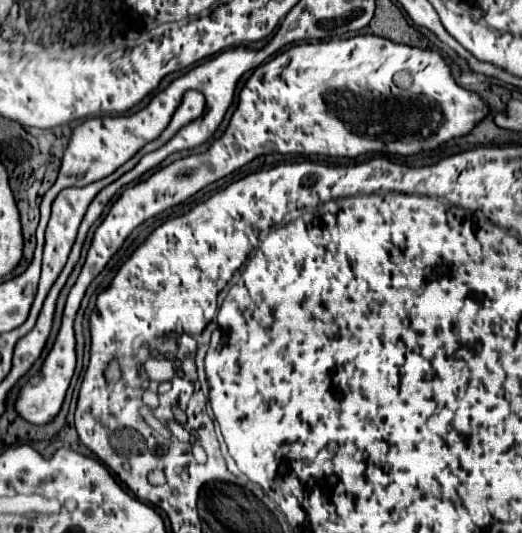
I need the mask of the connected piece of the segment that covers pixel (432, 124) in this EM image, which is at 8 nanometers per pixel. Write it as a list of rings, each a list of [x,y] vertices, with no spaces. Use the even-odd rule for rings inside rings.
[[[354,35],[348,39],[302,41],[278,53],[248,77],[228,129],[206,153],[178,159],[146,181],[126,187],[112,205],[94,233],[86,263],[68,295],[56,343],[40,373],[20,389],[16,411],[34,425],[46,425],[58,415],[76,367],[74,319],[80,301],[92,279],[146,219],[186,201],[202,187],[260,155],[272,153],[272,149],[282,155],[358,157],[362,153],[390,153],[408,157],[468,135],[488,113],[488,103],[478,93],[460,87],[440,53],[430,49],[394,43],[378,35]],[[398,71],[412,75],[410,87],[402,89],[394,83]]]

